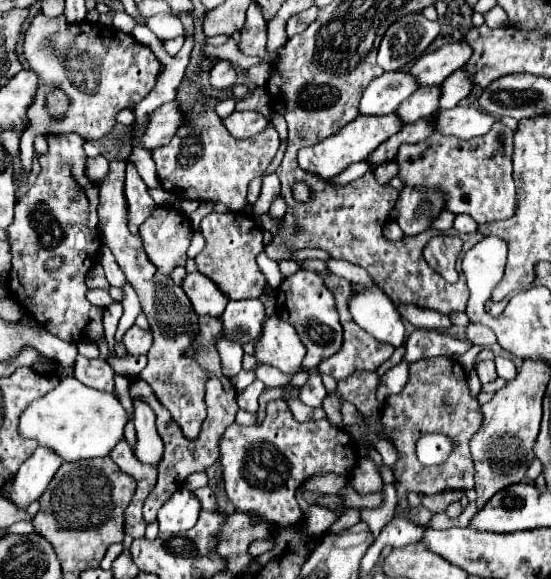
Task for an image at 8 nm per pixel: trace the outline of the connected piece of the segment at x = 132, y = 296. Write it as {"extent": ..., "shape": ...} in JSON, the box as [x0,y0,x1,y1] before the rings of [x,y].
{"extent":[115,283,141,341],"shape":[[[127,283],[125,287],[123,287],[123,293],[125,293],[125,299],[123,299],[123,317],[121,317],[121,321],[119,321],[119,329],[117,329],[117,335],[115,335],[115,339],[117,341],[121,341],[123,339],[123,333],[135,323],[135,317],[141,313],[141,305],[139,305],[139,297],[137,297],[137,293],[133,291],[133,287]]]}

